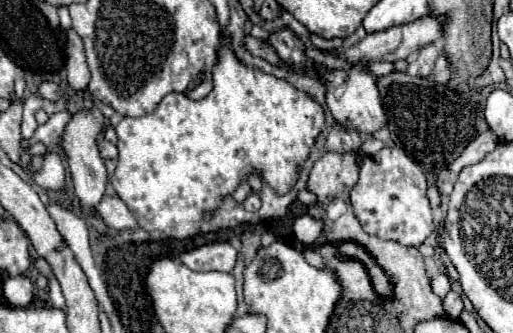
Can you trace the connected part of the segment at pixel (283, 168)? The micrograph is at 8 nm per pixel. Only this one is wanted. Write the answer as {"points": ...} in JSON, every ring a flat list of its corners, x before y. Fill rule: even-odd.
{"points":[[223,34,223,40,225,40,225,46,217,50,217,62,215,62,213,68,211,68,213,90,211,90,203,100,193,100,193,98,189,98,187,94,169,94,169,96,163,98,161,106,159,106,153,114,147,114,147,116,141,116,141,118,125,116,125,118,117,124,117,128,115,128,115,130,117,130,117,136,119,136,119,140,117,140,119,160,117,160,117,168,115,168,113,176,111,176,111,184,113,184,113,188,115,188,115,194,129,206,129,210,133,212,135,220,139,222,139,226,141,226,143,230,147,230,147,232,159,232,161,236,173,238,173,240,185,240,185,238,195,236,195,234,199,232,199,226,207,220,205,214,207,214,207,212,215,212,215,210,223,204,223,200,225,200,227,196,231,196,231,194,237,190,237,186,239,186,241,182,245,182,251,174,257,174,257,176,259,176,265,184,269,184,277,194,281,194,281,196,283,196,283,194,289,194,289,190,293,188,293,184,295,184,297,178,299,178,299,168,303,168,305,160,307,160,309,154,311,154,311,148,313,148,315,140,319,138,319,134,321,134,323,128,325,128,325,110,323,110,323,106,321,106,313,96,309,96,307,92,303,92,303,90,299,90,299,88,295,88,291,82,287,82,287,80,283,80,283,78,275,78,275,76,271,76,271,74,267,74,267,72,263,72,263,70,259,70,259,68,251,68,251,66,243,64,243,62,235,56,235,52,233,52,233,48,231,48,231,38,229,38,227,34]]}

